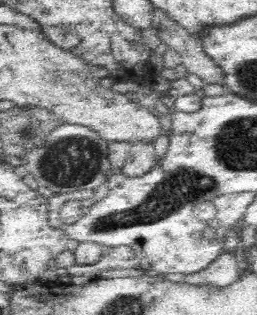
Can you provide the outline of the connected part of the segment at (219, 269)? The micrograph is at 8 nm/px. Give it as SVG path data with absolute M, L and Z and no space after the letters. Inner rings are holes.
M223 252L220 259L216 259L208 269L198 273L188 273L182 275L164 275L160 274L163 279L171 282L196 285L200 287L213 287L214 289L226 289L238 281L238 266L234 254Z

